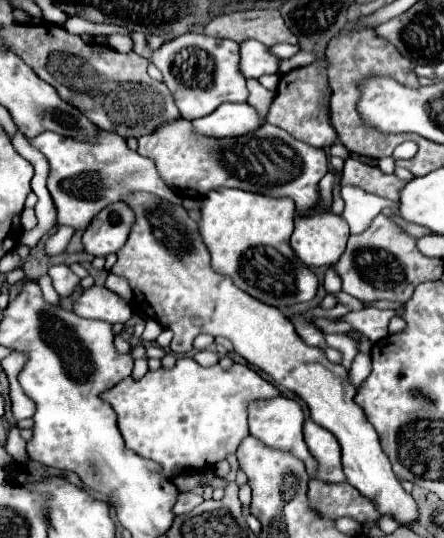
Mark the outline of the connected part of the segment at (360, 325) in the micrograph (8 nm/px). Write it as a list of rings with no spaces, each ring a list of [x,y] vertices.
[[[363,308],[359,312],[347,312],[343,320],[347,320],[353,330],[365,334],[371,342],[379,342],[387,338],[387,324],[395,316],[395,310],[377,310],[377,308]]]

